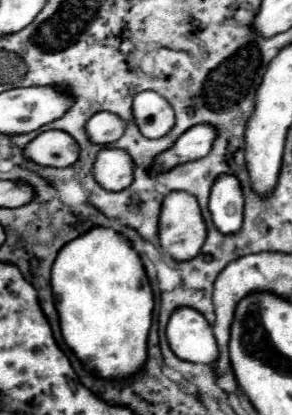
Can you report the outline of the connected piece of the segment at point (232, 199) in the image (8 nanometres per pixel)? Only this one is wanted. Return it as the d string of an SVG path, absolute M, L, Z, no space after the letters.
M223 173L217 177L211 189L209 211L213 223L221 233L235 233L243 225L243 189L235 175Z

